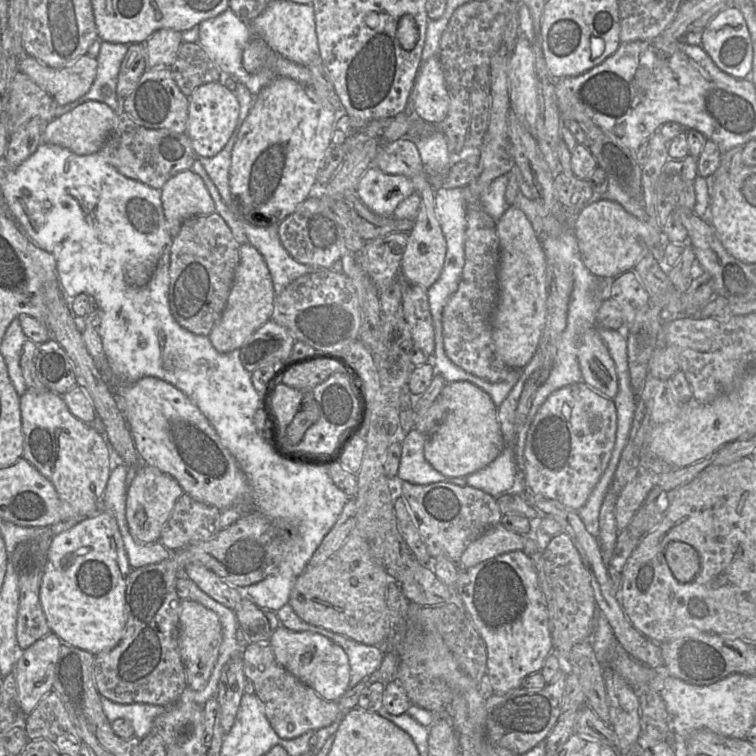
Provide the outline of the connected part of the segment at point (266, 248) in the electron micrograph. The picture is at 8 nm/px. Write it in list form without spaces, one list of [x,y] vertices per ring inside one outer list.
[[[239,219],[239,221],[247,236],[248,243],[255,247],[265,260],[275,295],[303,275],[316,270],[327,270],[313,268],[295,261],[280,241],[278,224],[257,227],[245,220]]]

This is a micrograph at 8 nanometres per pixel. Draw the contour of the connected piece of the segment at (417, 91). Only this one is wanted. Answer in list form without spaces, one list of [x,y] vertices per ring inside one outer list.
[[[439,56],[422,63],[410,95],[415,118],[440,125],[448,115],[450,98]]]

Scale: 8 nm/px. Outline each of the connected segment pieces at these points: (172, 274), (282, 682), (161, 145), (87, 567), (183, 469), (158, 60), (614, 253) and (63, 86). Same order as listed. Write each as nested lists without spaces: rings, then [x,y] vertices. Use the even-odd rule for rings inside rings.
[[[216,212],[183,222],[172,240],[168,290],[171,314],[181,327],[196,335],[210,334],[226,306],[240,261],[240,246]]]
[[[249,643],[242,649],[241,656],[245,676],[253,682],[254,694],[262,702],[265,715],[280,738],[294,739],[307,732],[316,732],[338,718],[340,708],[337,702],[325,700],[281,666],[268,643]]]
[[[122,110],[116,113],[113,128],[98,152],[123,176],[159,191],[169,178],[178,172],[190,170],[196,160],[185,133],[145,128],[134,122]]]
[[[111,513],[86,518],[55,534],[39,592],[51,633],[93,655],[114,648],[124,632],[126,577],[132,570]]]
[[[84,327],[82,337],[87,350],[112,387],[142,464],[155,467],[171,476],[179,483],[184,493],[220,511],[249,498],[245,474],[222,443],[210,421],[183,391],[153,376],[142,377],[131,384],[119,383],[109,371],[97,328]]]
[[[163,28],[155,31],[146,41],[147,68],[169,68],[181,44],[181,33]]]
[[[600,200],[586,206],[576,217],[574,233],[585,266],[599,278],[615,278],[633,270],[659,240],[655,229],[649,229],[646,222],[609,200]]]
[[[86,54],[63,68],[53,69],[27,55],[20,62],[19,71],[63,106],[89,91],[96,76],[97,60]]]

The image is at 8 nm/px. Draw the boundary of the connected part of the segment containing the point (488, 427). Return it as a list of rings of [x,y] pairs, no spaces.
[[[467,381],[447,383],[440,396],[445,402],[445,418],[438,429],[426,437],[424,457],[447,477],[467,477],[493,462],[504,449],[498,408],[487,392]]]

